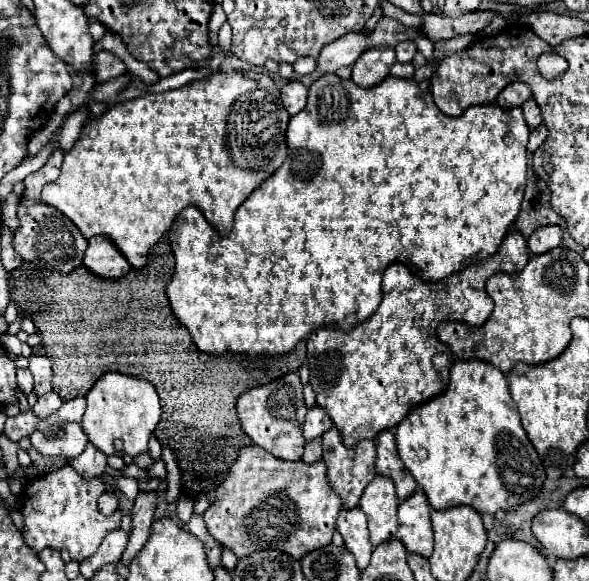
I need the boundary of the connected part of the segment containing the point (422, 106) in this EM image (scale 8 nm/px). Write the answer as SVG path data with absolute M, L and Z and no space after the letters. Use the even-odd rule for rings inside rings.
M332 73L332 75L322 75L322 77L320 77L318 81L314 81L312 87L308 89L308 105L306 105L306 109L300 111L298 115L290 117L290 125L288 125L288 133L286 133L286 141L288 141L290 153L288 153L284 165L282 165L270 179L266 179L266 181L260 185L260 189L256 189L256 191L240 205L240 209L236 211L236 221L234 221L234 227L232 227L230 235L228 235L228 237L220 237L220 235L216 233L216 229L204 219L204 215L202 215L196 207L192 207L192 205L186 207L186 209L178 215L176 223L170 227L170 231L168 231L168 241L170 241L172 251L174 251L174 257L176 257L176 271L174 271L174 277L172 277L170 285L168 285L168 299L170 299L172 313L174 313L176 319L190 331L190 335L192 335L196 347L198 347L200 351L212 353L212 355L222 355L222 353L244 353L244 355L266 355L266 357L274 357L274 355L290 353L290 351L296 347L298 341L306 339L312 331L316 331L316 329L320 329L320 327L338 327L338 329L342 329L342 331L352 329L352 327L356 327L360 321L364 321L366 317L370 317L370 315L378 309L378 305L380 305L380 295L382 295L382 293L380 293L380 281L382 281L382 275L384 275L384 271L386 271L388 265L392 265L392 263L404 263L404 265L406 265L408 261L412 261L412 263L408 263L408 265L412 265L412 275L416 275L416 277L420 277L420 279L424 279L424 281L436 281L436 279L442 281L442 279L450 277L452 273L464 271L468 265L478 263L478 261L482 261L482 259L486 259L486 257L490 257L490 255L494 255L494 253L498 251L500 243L502 243L504 237L508 235L508 231L510 231L510 227L512 227L512 223L516 221L518 211L520 211L520 203L522 203L522 195L524 195L524 187L526 187L526 145L528 145L528 135L530 135L530 129L528 129L528 125L526 125L526 121L524 121L524 115L522 115L522 109L520 109L520 107L516 107L516 109L500 109L496 103L490 103L490 105L474 105L474 107L466 109L466 113L464 113L462 117L448 117L448 115L444 115L444 113L436 107L432 95L426 93L426 91L422 91L412 79L398 79L398 77L392 77L392 75L390 75L390 77L386 77L380 85L370 87L370 89L362 89L362 87L358 87L352 79L340 79L340 77L334 75L334 73Z

